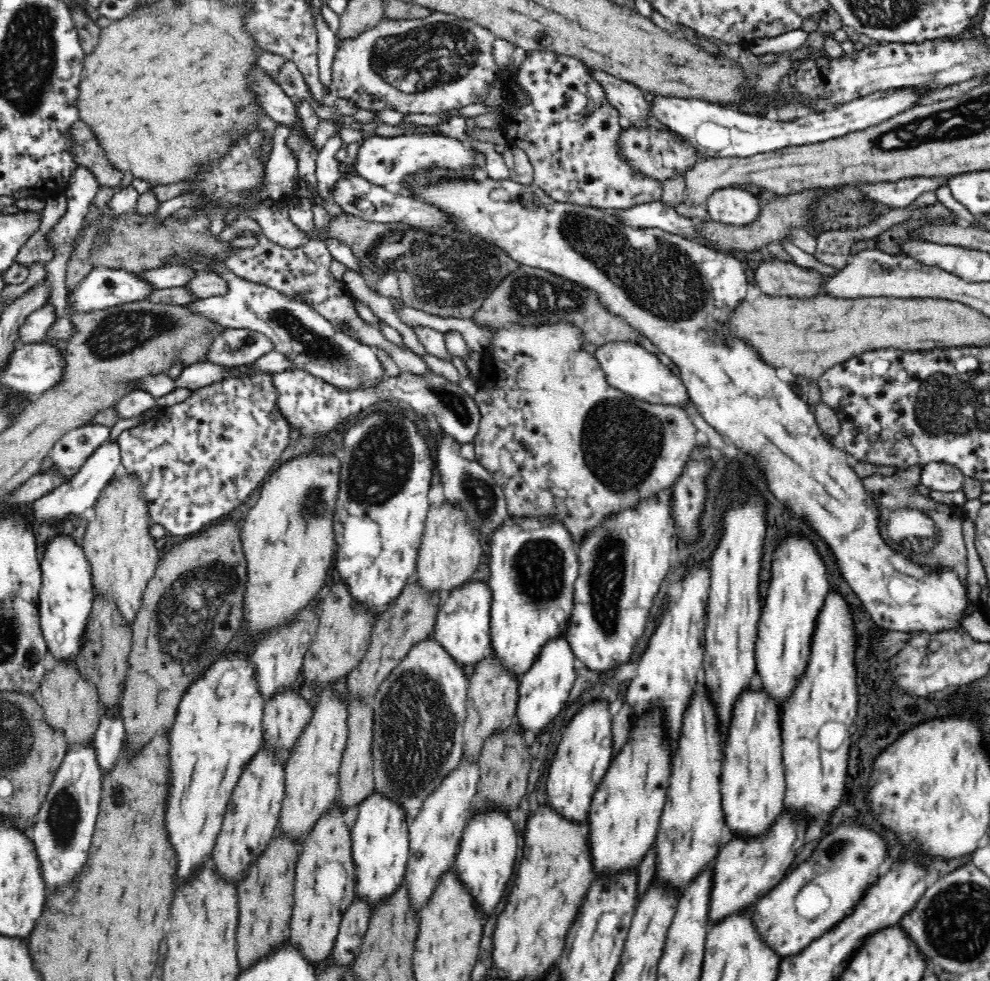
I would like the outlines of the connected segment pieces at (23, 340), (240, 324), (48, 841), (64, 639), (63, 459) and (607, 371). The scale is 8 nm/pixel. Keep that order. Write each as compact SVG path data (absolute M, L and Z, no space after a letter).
M52 303L32 312L30 316L26 317L24 325L18 330L17 341L14 342L14 346L46 342L46 334L56 322L56 318Z
M190 250L190 257L194 257L194 261L204 264L208 267L208 271L224 279L228 293L206 299L195 298L192 302L183 305L190 314L207 318L225 329L250 329L264 334L275 344L275 349L286 354L286 357L292 363L296 363L299 369L321 378L332 386L340 388L355 386L366 390L386 383L387 376L384 376L376 349L337 332L333 324L310 305L293 302L270 286L240 278L227 268L224 261L215 260L213 256L205 256L201 252L195 254L196 251L199 250Z
M93 741L72 744L54 776L38 815L35 816L36 820L32 827L26 830L28 837L34 841L47 892L70 884L88 860L88 850L99 814L103 776Z
M57 534L50 538L40 560L41 586L38 594L40 626L49 651L54 658L75 660L80 652L80 638L86 630L94 600L94 581L91 566L83 547L69 534Z
M86 424L56 441L52 447L53 464L65 478L72 478L82 462L100 446L110 439L111 428L102 425Z
M629 340L606 342L595 352L596 359L606 380L625 395L650 404L674 405L685 408L689 405L689 394L683 380L660 362L654 353Z

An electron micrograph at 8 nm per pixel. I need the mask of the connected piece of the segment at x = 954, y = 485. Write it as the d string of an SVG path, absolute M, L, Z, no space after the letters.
M931 462L921 470L921 483L928 489L938 492L963 490L965 474L958 468L946 463Z

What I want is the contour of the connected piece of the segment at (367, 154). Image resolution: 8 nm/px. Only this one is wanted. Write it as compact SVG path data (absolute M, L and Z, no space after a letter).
M428 132L426 134L402 134L396 137L375 135L365 138L357 152L357 160L353 166L361 177L383 186L391 193L402 193L401 185L405 176L436 167L448 171L485 170L486 157L484 153L472 146L464 146L462 141Z

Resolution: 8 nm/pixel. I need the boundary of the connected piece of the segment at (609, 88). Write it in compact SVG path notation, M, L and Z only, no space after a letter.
M591 69L591 73L603 86L608 100L618 109L626 129L648 127L646 121L652 116L651 106L640 88L600 70Z

